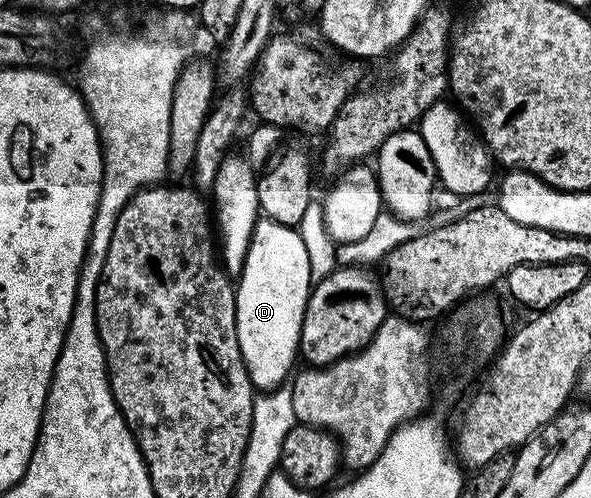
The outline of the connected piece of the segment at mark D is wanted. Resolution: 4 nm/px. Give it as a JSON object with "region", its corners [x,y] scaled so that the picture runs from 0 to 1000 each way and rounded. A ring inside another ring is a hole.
{"region":[[[442,436],[428,454],[428,474],[418,500],[415,538],[398,568],[401,588],[401,665],[409,723],[421,745],[423,765],[435,781],[464,781],[484,767],[489,743],[494,747],[496,719],[506,713],[509,655],[516,651],[516,614],[523,602],[526,562],[519,500],[508,468],[494,456],[481,456],[465,444]]]}

